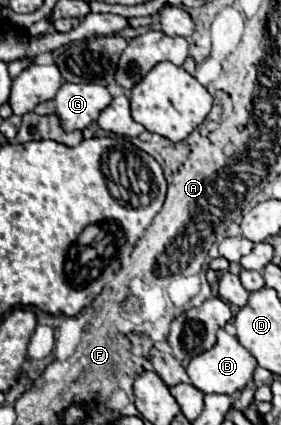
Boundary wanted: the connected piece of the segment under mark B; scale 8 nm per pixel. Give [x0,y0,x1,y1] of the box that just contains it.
[187,330,257,394]

